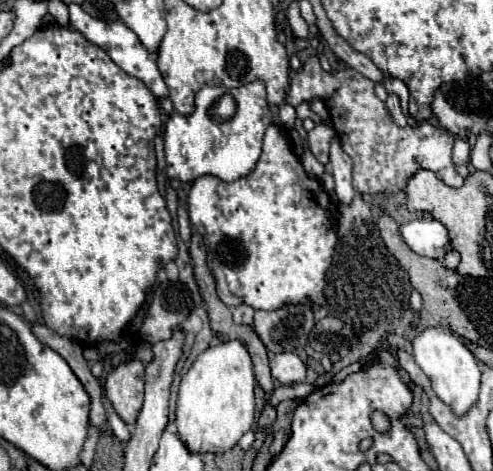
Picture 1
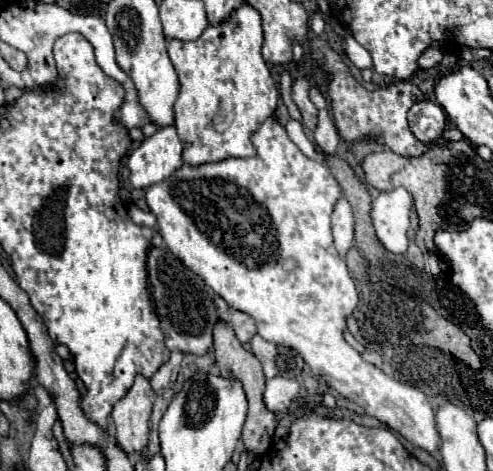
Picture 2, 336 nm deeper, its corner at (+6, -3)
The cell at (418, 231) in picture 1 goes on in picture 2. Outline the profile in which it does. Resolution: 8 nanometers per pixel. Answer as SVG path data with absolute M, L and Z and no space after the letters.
M405 188L379 192L371 206L371 224L379 242L393 254L405 254L409 246L409 212L413 198Z

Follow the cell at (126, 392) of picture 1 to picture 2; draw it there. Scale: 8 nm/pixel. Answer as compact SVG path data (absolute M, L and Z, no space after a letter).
M137 376L129 392L115 404L111 420L115 424L117 444L125 454L143 452L149 442L149 416L155 392L149 380Z

